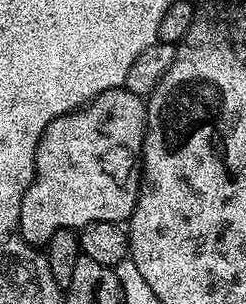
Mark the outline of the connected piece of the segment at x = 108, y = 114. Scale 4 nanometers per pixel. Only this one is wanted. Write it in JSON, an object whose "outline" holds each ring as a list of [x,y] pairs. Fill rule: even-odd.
{"outline":[[[125,85],[113,87],[107,91],[101,91],[101,93],[95,99],[90,100],[85,107],[80,107],[77,111],[69,111],[68,114],[53,119],[48,125],[48,129],[44,129],[44,133],[38,142],[36,161],[34,162],[34,183],[28,185],[28,189],[24,193],[24,201],[20,205],[20,217],[18,218],[16,231],[21,239],[23,239],[25,243],[45,245],[52,237],[52,233],[56,233],[60,229],[81,229],[88,226],[89,223],[95,223],[96,221],[112,221],[113,223],[125,224],[136,209],[138,184],[142,182],[140,164],[142,162],[142,142],[144,141],[145,132],[146,99],[136,93],[132,93]]]}

